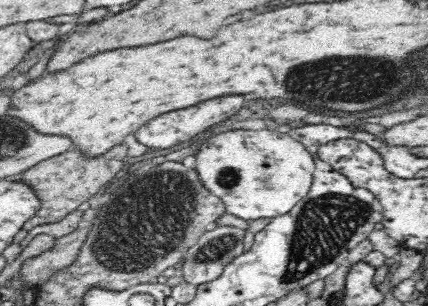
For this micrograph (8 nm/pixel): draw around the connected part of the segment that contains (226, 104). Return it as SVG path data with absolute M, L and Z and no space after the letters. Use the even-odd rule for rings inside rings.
M226 96L226 98L202 102L198 106L192 106L192 108L184 108L184 110L174 110L174 112L162 114L162 116L150 120L146 126L142 126L136 132L136 140L142 142L142 146L145 146L148 150L162 150L162 148L178 146L178 144L190 140L196 134L204 132L208 126L214 126L214 124L218 124L218 122L234 116L242 108L242 104L244 104L242 96L240 98L238 96Z

